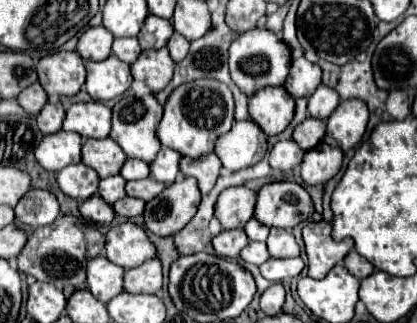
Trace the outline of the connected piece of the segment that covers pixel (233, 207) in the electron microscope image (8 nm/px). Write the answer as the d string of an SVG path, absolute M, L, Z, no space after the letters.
M231 186L219 194L215 204L215 218L225 230L241 228L255 212L257 194L247 186Z

